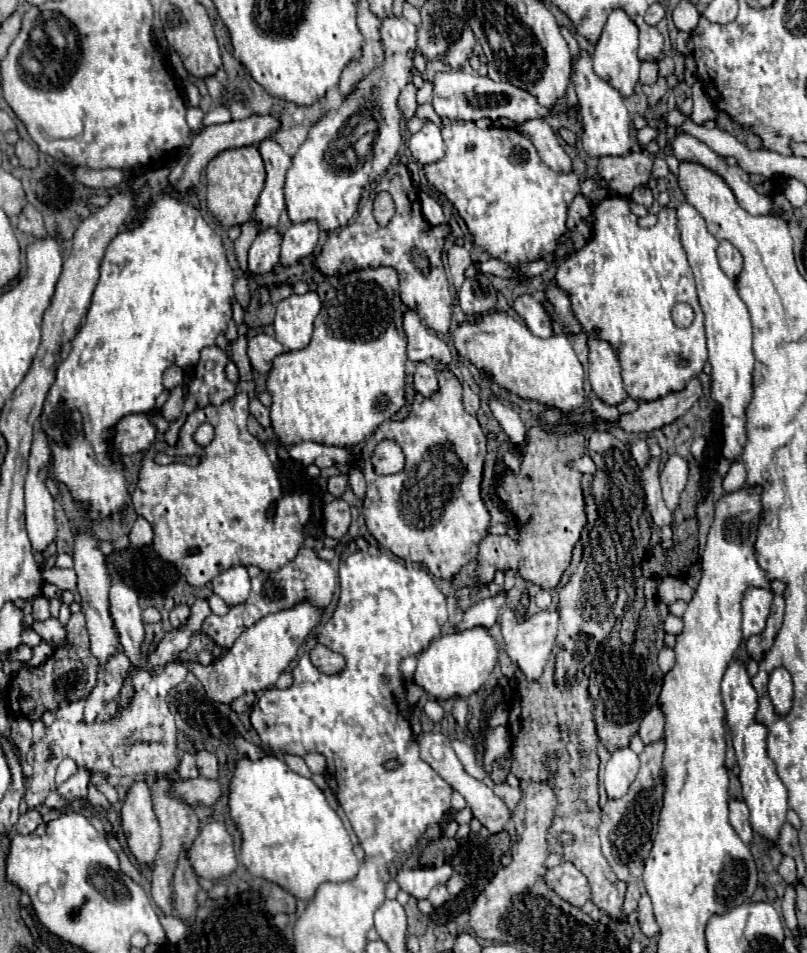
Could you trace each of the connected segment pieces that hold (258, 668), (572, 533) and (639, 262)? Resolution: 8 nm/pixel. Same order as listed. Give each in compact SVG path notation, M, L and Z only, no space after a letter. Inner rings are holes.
M304 600L290 610L282 610L276 614L268 614L258 620L252 628L244 630L234 646L220 658L214 666L202 666L198 662L190 664L190 672L202 682L210 700L220 704L230 704L240 698L244 692L260 692L270 688L276 678L288 668L288 664L296 658L298 648L304 644L310 630L320 622L322 610L318 610L312 602Z
M534 426L528 432L520 474L512 474L508 470L496 490L498 498L514 516L520 540L514 544L508 536L486 536L480 542L478 566L474 570L476 582L488 584L492 568L494 572L518 568L524 580L530 580L542 588L554 588L560 582L562 572L570 564L572 548L586 524L584 496L580 488L582 474L568 468L568 462L580 458L584 450L584 436L578 432L560 434L540 426ZM526 476L532 480L526 480Z
M622 196L604 198L594 206L592 238L584 248L572 252L558 264L556 282L568 292L574 316L584 326L586 334L598 330L598 336L602 340L608 340L616 348L622 366L624 390L632 400L652 402L664 398L666 394L680 392L686 388L688 380L696 378L702 372L708 360L704 314L698 304L692 270L680 242L678 218L674 208L662 208L658 212L658 222L652 228L640 228L638 218L630 212L630 206ZM678 302L686 302L694 310L694 322L688 328L678 328L672 322L672 308Z

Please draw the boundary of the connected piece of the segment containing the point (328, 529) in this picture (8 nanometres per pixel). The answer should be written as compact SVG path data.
M332 500L324 506L324 532L330 538L342 538L350 526L350 508L344 500Z

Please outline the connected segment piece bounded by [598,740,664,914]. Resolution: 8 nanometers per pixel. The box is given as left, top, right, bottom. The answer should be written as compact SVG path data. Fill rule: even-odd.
M654 742L644 748L640 754L640 770L636 780L632 782L630 790L626 796L618 800L608 800L606 806L602 808L602 822L598 826L600 842L602 842L602 854L610 862L614 874L628 884L626 890L626 902L624 902L624 912L630 914L636 910L636 904L644 892L642 884L642 872L644 872L644 862L640 856L640 850L644 844L648 844L656 836L658 828L658 814L662 808L662 752L664 752L664 742Z

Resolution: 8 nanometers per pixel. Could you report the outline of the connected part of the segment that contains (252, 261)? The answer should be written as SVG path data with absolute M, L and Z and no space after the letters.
M276 228L260 232L248 252L248 270L250 274L268 274L280 260L280 240Z

